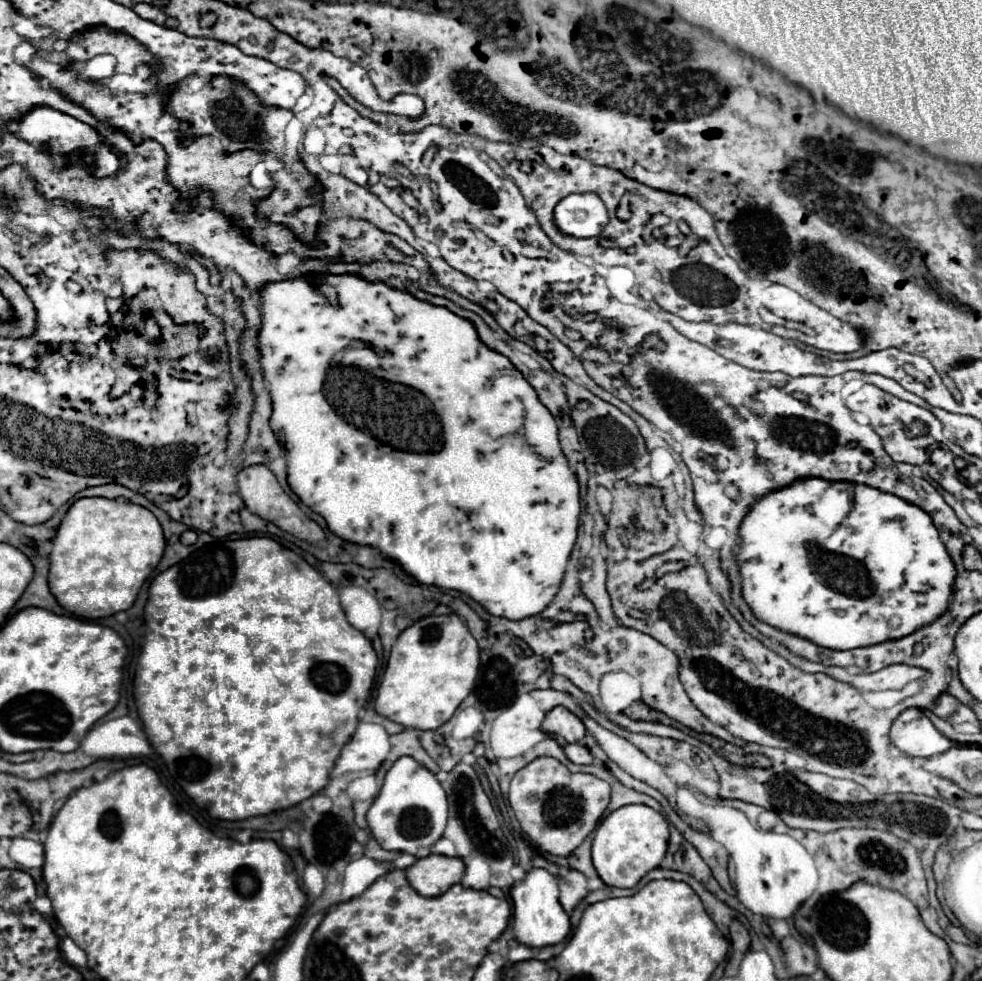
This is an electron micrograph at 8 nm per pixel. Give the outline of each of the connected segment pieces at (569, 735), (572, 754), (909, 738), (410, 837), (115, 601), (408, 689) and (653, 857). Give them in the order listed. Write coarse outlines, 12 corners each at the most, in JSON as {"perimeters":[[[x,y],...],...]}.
{"perimeters":[[[563,706],[545,714],[541,728],[567,742],[583,742],[583,722]],[[567,744],[565,754],[573,764],[593,764],[583,744]],[[919,708],[899,714],[891,742],[921,758],[955,746]],[[403,756],[367,812],[385,850],[417,854],[443,836],[447,796]],[[79,498],[49,556],[71,614],[129,610],[165,550],[129,500]],[[425,616],[391,648],[375,710],[437,730],[475,686],[457,616]],[[623,806],[595,830],[593,866],[635,888],[667,852],[669,824]]]}

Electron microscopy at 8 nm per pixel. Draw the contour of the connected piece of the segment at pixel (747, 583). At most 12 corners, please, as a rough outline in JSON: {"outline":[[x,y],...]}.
{"outline":[[797,480],[743,520],[743,598],[817,646],[899,640],[957,570],[921,508]]}

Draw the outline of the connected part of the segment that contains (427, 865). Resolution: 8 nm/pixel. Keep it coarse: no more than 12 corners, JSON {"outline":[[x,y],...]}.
{"outline":[[461,858],[417,860],[407,870],[421,896],[441,896],[459,884]]}

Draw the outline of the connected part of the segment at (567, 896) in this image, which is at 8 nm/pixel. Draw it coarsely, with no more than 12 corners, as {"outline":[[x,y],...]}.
{"outline":[[577,870],[559,880],[567,914],[587,896],[587,878]]}

